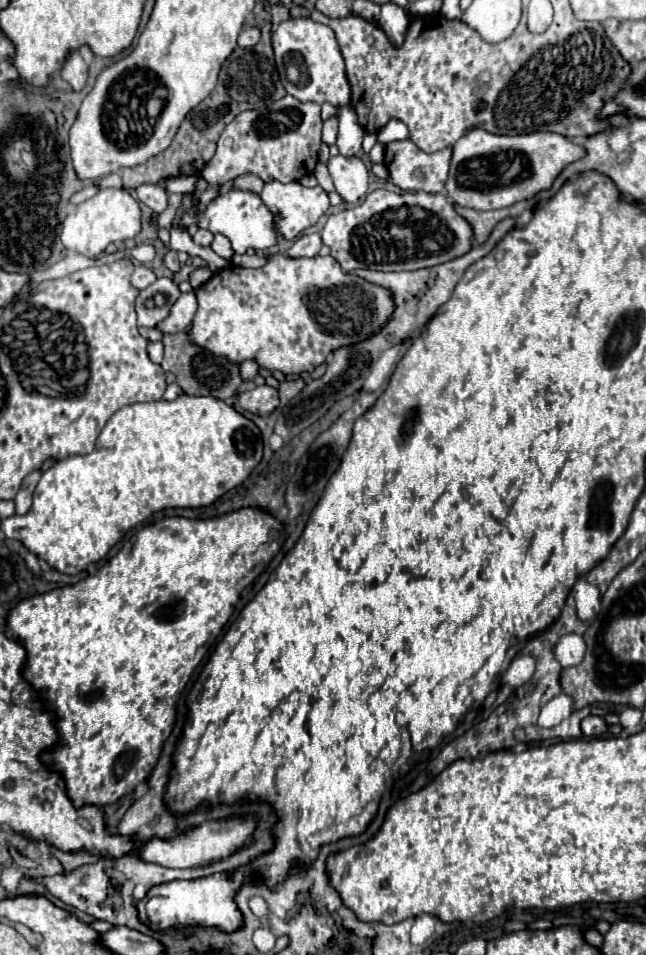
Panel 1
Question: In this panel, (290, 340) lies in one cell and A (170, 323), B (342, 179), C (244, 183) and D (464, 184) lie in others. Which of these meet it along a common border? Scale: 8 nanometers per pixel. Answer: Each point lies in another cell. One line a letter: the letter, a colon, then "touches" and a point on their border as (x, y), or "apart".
A: touches (196, 308)
B: apart
C: apart
D: apart

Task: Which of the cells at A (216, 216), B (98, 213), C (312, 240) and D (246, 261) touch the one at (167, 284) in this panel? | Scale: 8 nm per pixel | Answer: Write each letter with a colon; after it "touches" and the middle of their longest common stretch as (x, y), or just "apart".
A: apart
B: apart
C: apart
D: apart

